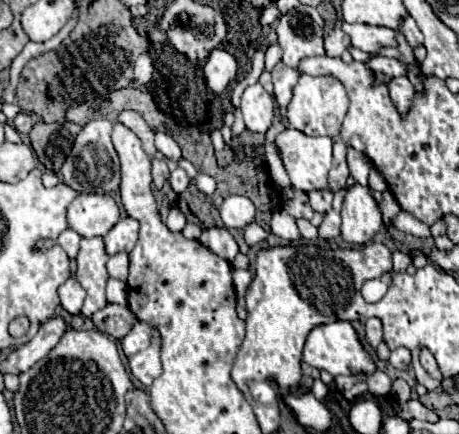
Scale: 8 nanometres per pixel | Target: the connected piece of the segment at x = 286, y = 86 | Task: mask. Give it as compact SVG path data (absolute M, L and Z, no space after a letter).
M280 61L274 69L272 69L272 83L274 83L274 95L276 101L280 103L282 115L286 113L286 105L292 99L292 89L298 83L300 73L296 69L290 69L284 61Z

